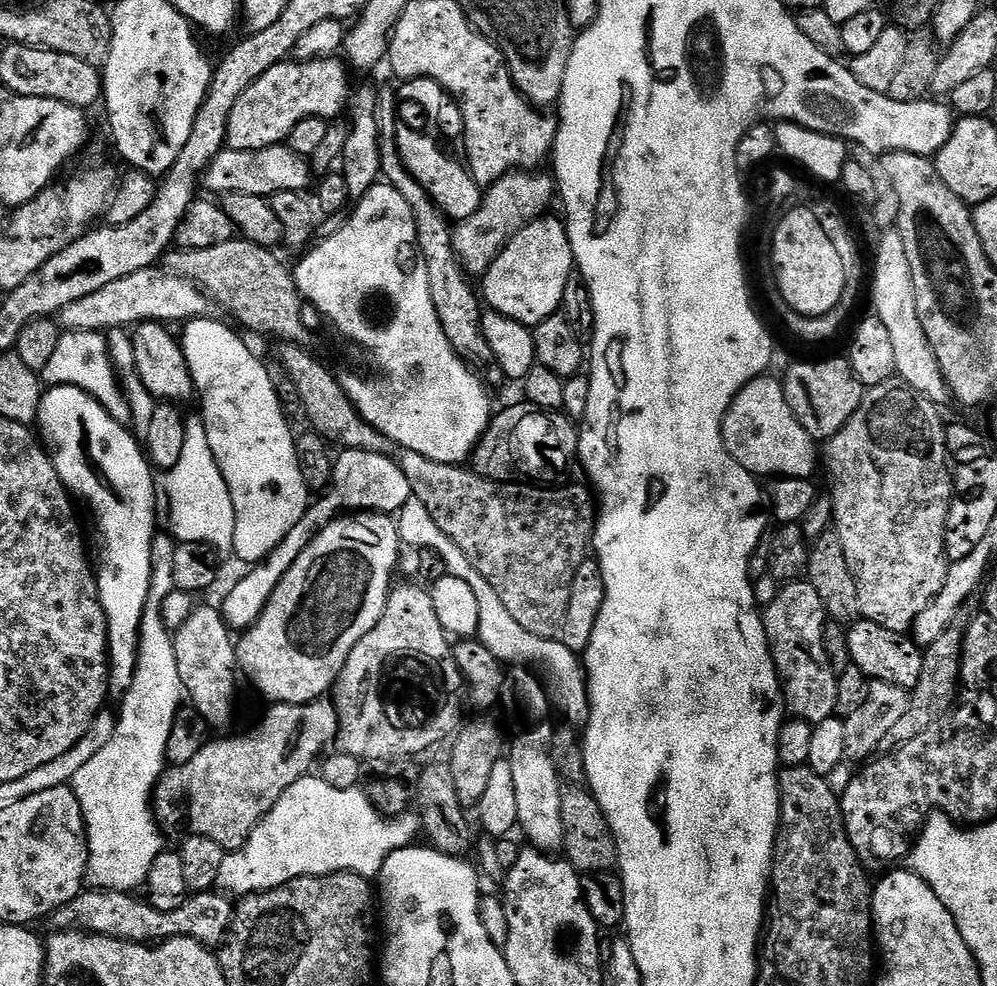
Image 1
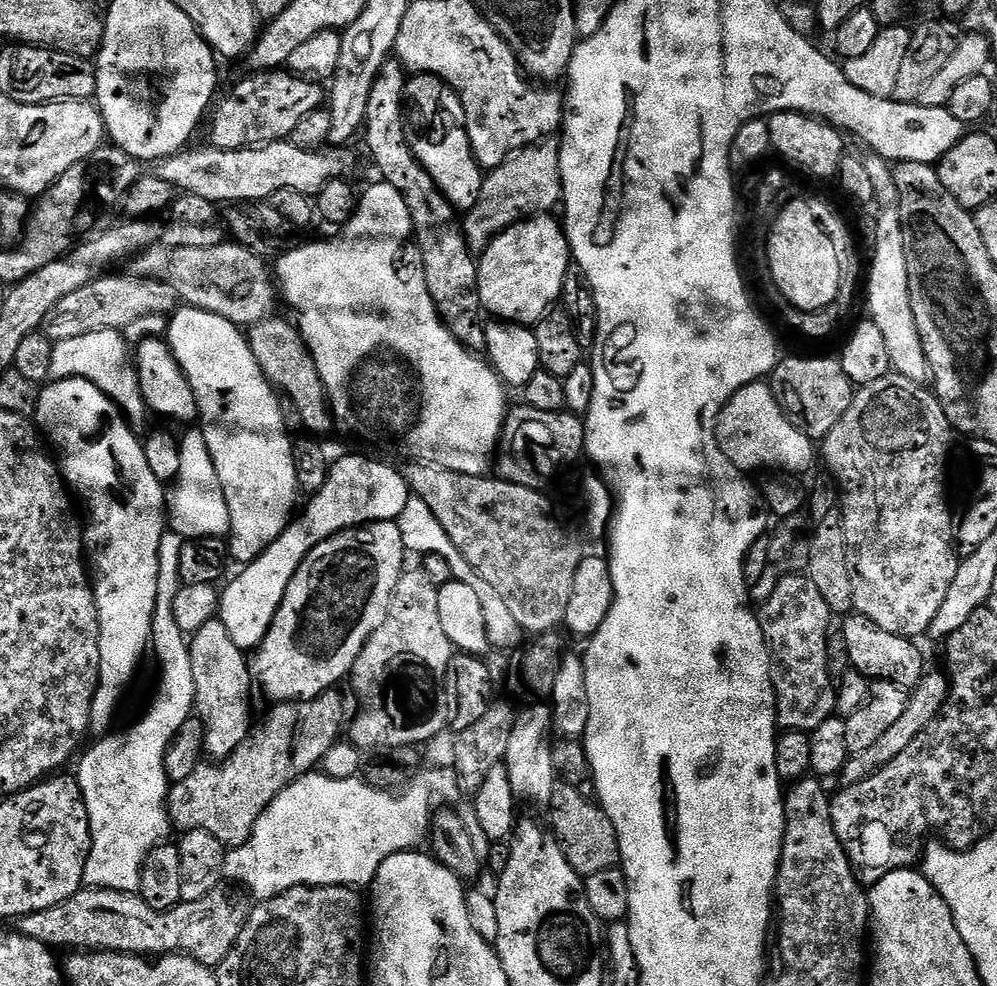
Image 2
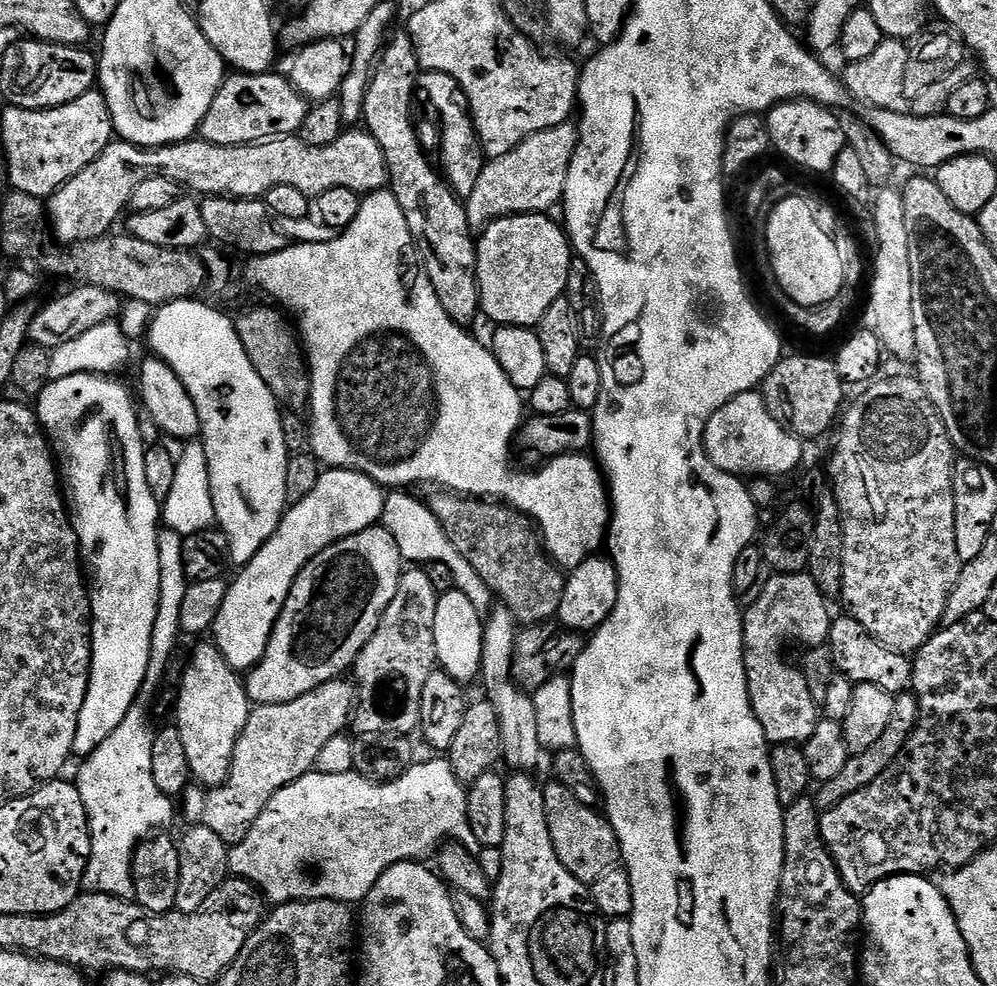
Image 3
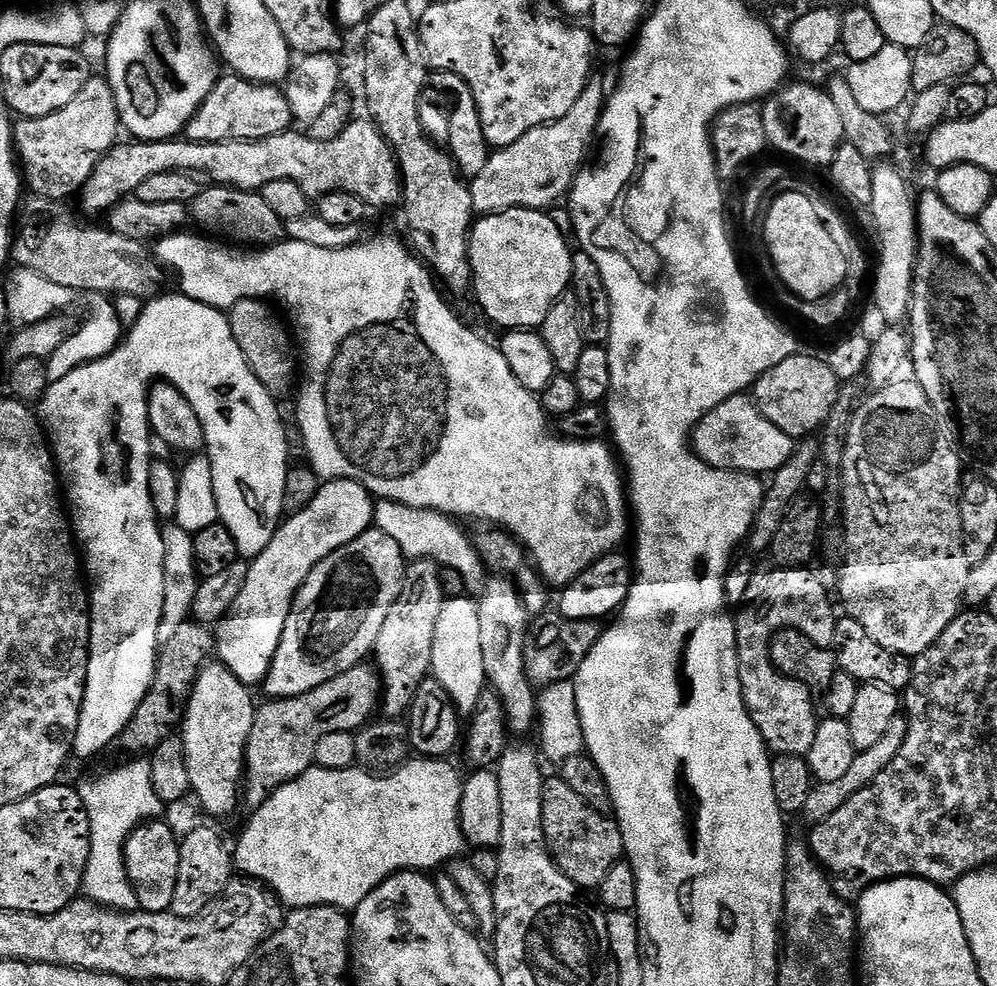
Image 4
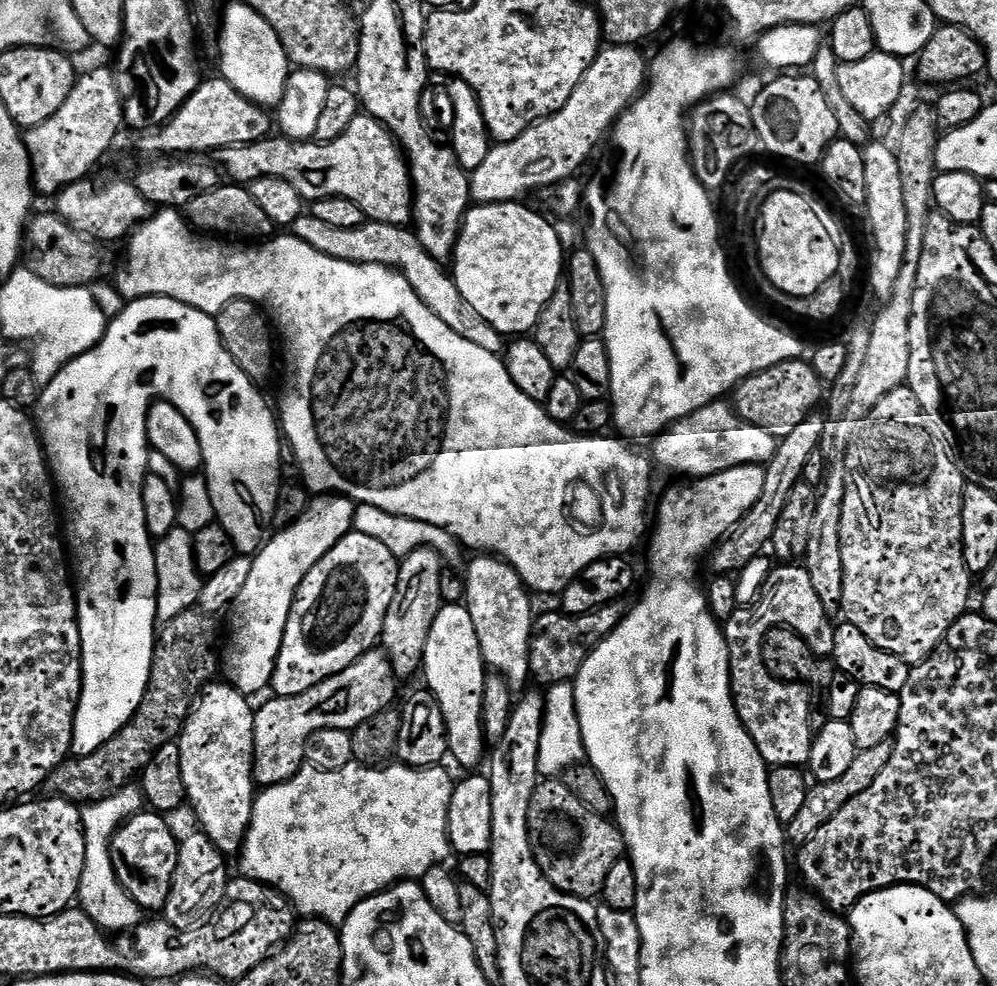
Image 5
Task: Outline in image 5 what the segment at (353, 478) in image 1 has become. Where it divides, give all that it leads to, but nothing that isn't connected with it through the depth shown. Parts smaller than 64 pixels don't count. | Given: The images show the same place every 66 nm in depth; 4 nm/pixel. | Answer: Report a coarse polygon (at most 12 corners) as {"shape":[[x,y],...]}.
{"shape":[[317,495],[255,553],[230,607],[227,683],[271,685],[296,591],[353,531]]}

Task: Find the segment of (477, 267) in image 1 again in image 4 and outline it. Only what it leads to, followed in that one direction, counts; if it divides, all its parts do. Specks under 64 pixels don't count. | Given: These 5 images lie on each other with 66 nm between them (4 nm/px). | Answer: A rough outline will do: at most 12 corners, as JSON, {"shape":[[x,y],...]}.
{"shape":[[596,78],[552,124],[491,153],[476,214],[551,209],[597,135]]}

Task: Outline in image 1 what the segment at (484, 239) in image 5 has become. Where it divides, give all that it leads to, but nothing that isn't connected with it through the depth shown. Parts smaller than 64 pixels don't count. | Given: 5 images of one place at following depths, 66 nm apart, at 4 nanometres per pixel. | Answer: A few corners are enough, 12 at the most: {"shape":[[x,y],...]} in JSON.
{"shape":[[563,219],[530,222],[482,277],[491,311],[529,326],[574,274]]}

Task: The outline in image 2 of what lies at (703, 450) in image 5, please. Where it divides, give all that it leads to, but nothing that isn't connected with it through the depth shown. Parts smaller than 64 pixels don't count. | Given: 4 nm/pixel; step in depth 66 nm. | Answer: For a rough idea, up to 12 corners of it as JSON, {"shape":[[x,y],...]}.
{"shape":[[768,382],[742,386],[716,423],[733,469],[812,464],[812,437]]}

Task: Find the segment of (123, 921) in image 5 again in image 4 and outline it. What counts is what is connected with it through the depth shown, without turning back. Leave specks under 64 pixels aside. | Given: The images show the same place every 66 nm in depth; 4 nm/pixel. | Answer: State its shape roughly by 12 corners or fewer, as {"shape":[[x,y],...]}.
{"shape":[[148,760],[78,788],[91,830],[81,895],[137,911],[125,843],[159,819]]}

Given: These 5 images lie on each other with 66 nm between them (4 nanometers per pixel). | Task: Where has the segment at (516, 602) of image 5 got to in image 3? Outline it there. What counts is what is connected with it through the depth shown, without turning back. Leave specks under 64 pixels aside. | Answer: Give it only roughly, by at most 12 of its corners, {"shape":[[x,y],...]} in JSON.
{"shape":[[491,609],[479,679],[500,719],[502,760],[536,770],[538,710],[516,683],[518,621]]}

